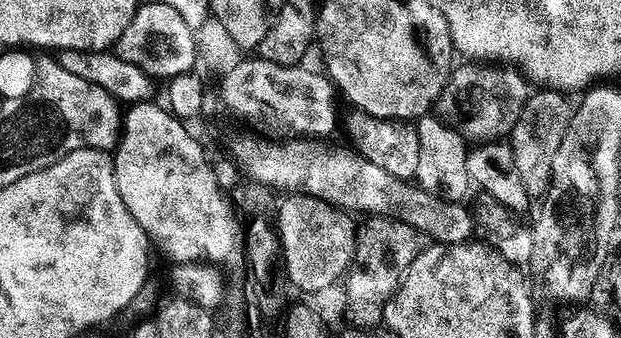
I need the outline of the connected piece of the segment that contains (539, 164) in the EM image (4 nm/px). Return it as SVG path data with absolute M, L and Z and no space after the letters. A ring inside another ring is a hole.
M539 88L526 98L526 106L520 111L516 123L508 134L508 143L516 155L516 171L520 171L520 180L524 183L524 191L528 191L531 199L546 196L552 179L552 155L556 155L560 147L560 139L564 139L566 128L570 122L572 105L567 94L557 89Z

